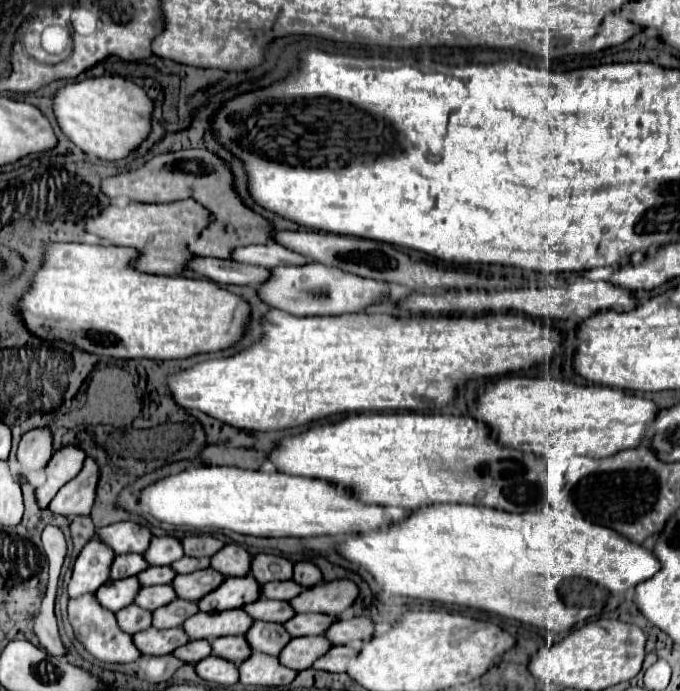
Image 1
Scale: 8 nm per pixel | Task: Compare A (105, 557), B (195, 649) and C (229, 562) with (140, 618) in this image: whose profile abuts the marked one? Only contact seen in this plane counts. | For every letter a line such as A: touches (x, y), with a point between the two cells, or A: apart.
A: apart
B: apart
C: apart

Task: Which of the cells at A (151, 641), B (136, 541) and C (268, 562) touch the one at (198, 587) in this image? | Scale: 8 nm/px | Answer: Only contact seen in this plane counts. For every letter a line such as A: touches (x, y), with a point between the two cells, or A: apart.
A: apart
B: apart
C: apart

